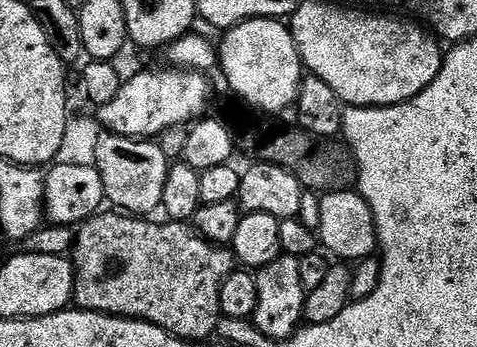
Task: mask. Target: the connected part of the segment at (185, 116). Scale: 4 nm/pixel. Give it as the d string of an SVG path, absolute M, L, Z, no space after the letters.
M166 68L156 73L128 76L117 93L117 99L98 106L97 120L102 128L122 137L155 139L174 125L186 126L200 120L208 112L207 104L211 101L208 74L192 68Z

